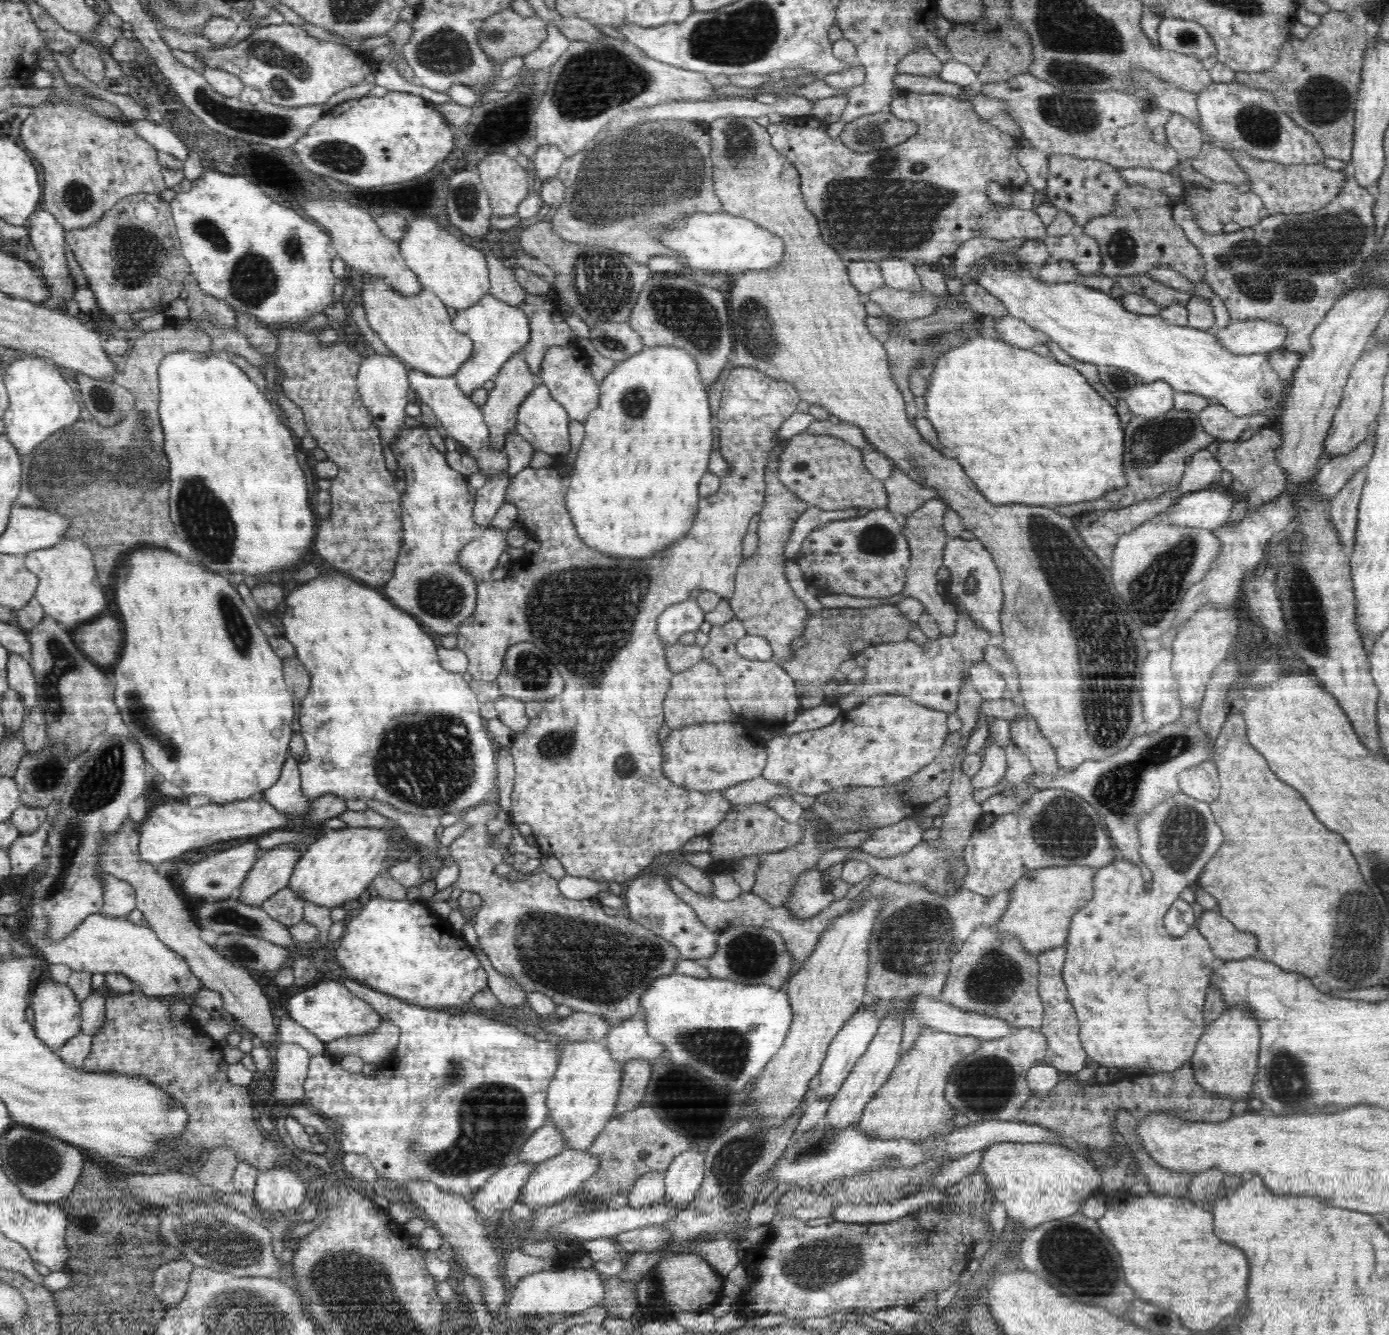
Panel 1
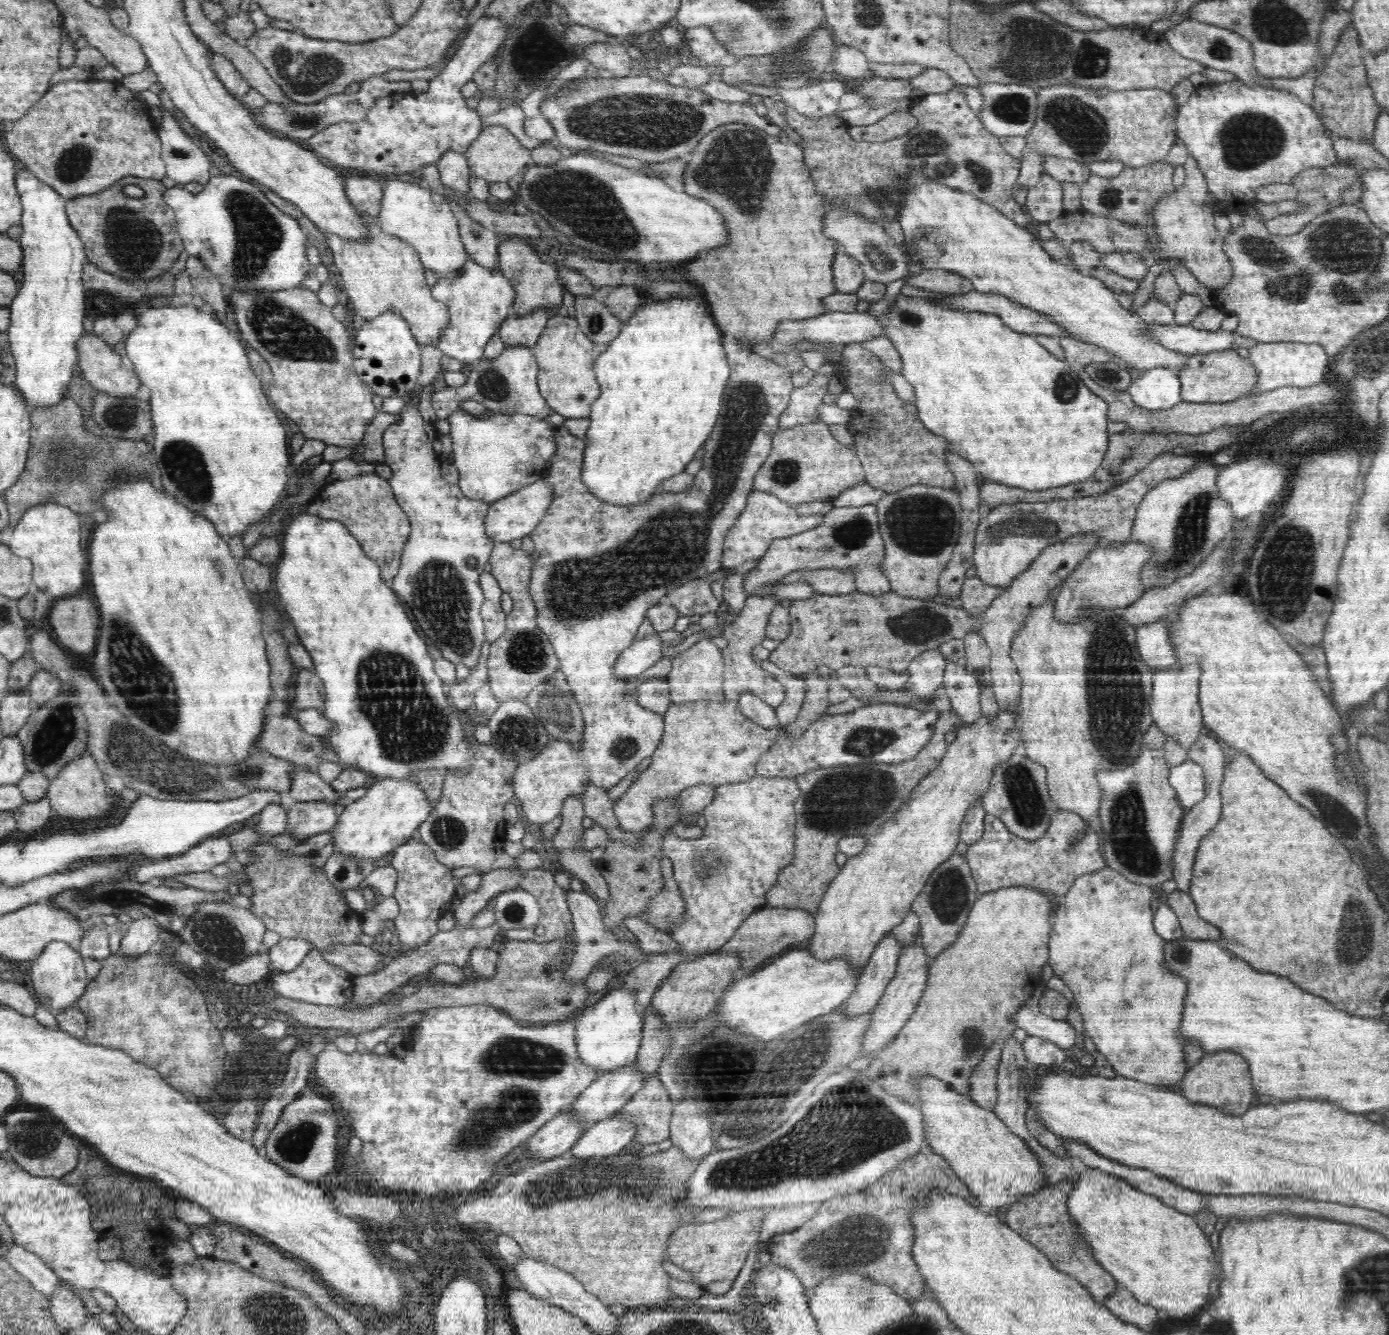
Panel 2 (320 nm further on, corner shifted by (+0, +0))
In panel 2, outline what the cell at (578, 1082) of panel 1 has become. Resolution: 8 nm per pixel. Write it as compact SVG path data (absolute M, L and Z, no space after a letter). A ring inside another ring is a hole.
M622 982L616 983L603 998L595 1004L586 1007L576 1022L576 1054L581 1066L595 1070L595 1072L614 1072L620 1068L628 1068L636 1062L637 1054L642 1040L642 1024L644 1009L636 1006L635 998L625 988L620 988Z

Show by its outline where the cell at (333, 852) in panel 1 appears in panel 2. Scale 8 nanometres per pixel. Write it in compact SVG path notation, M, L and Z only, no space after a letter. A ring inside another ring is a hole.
M378 781L366 786L365 794L358 800L349 803L337 816L337 822L332 828L332 844L334 852L339 852L343 858L370 858L377 862L385 854L395 852L400 846L416 837L419 826L432 812L434 802L430 801L420 785L410 781Z

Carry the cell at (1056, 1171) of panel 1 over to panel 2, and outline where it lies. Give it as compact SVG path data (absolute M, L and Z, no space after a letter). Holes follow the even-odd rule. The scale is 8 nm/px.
M931 1077L924 1078L920 1082L920 1102L915 1104L920 1106L920 1111L924 1114L927 1145L949 1162L960 1180L967 1183L978 1204L992 1206L992 1208L1010 1207L1020 1202L1022 1198L1026 1200L1028 1196L1048 1186L1046 1173L1038 1154L1035 1154L1022 1138L1016 1136L994 1111L984 1110L972 1099L964 1100L964 1097L953 1092L948 1085Z

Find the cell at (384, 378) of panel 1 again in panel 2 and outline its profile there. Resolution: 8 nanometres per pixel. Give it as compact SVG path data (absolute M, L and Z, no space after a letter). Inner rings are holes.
M386 312L376 320L362 320L363 325L354 331L352 342L353 368L359 380L372 390L374 395L385 398L408 398L418 384L417 379L421 372L421 346L416 344L412 329L405 324L404 318L394 312Z

